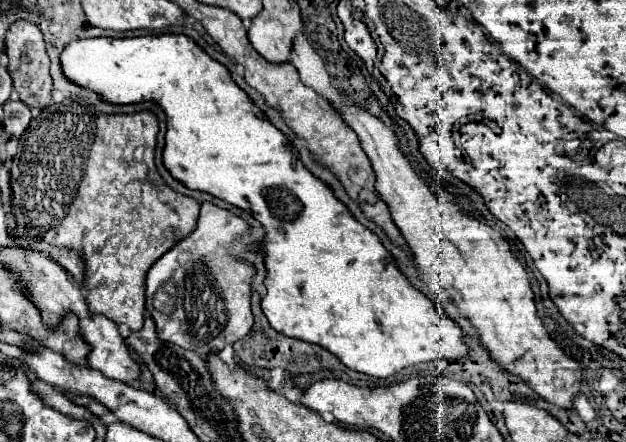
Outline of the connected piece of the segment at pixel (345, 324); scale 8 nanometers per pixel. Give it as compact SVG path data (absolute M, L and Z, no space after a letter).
M158 34L158 36L140 36L140 38L92 38L92 40L76 40L70 42L64 48L62 54L62 70L64 74L76 82L78 86L90 88L94 92L98 92L104 100L112 102L112 104L132 104L132 102L142 102L142 100L156 100L164 112L166 112L166 122L168 122L168 134L166 134L166 146L164 146L164 166L170 170L170 174L180 180L182 184L186 184L192 190L202 190L208 192L216 198L222 198L228 204L234 204L246 212L250 212L258 222L264 224L266 228L266 296L262 298L262 310L270 322L270 326L276 332L282 332L290 338L298 338L298 340L306 340L312 344L318 344L326 350L330 350L334 356L338 356L348 368L356 370L356 372L364 372L376 378L388 378L396 372L400 372L406 366L414 366L420 362L434 362L438 358L462 358L468 356L468 344L464 342L464 334L462 328L448 316L444 316L436 304L420 290L416 290L410 280L400 272L400 268L392 262L390 252L384 248L384 244L380 242L380 238L366 226L362 226L352 212L334 196L334 190L322 182L320 178L316 178L312 172L306 170L306 166L302 164L298 152L294 150L292 142L264 116L264 112L252 102L252 98L232 80L230 70L220 64L218 60L210 58L190 36L184 34Z

